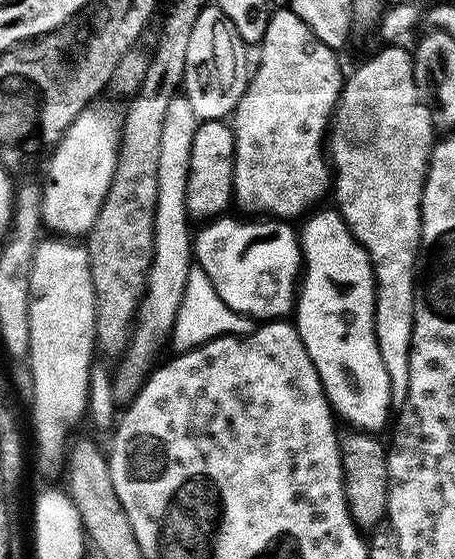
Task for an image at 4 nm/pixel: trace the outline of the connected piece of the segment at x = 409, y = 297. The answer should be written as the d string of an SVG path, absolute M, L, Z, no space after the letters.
M384 46L381 52L376 52L353 76L349 75L344 81L344 87L340 89L340 99L334 109L334 115L330 121L330 168L334 173L334 196L336 192L335 207L348 223L352 236L368 252L372 263L372 272L376 275L376 341L379 344L380 354L385 357L384 365L390 370L403 367L403 359L391 358L389 352L400 351L407 356L412 345L412 327L414 326L414 298L416 297L416 273L418 271L418 253L420 250L420 203L424 193L424 178L428 175L428 158L432 155L434 147L434 129L432 115L424 104L424 100L418 94L418 86L414 82L414 70L412 69L412 54L406 47Z

